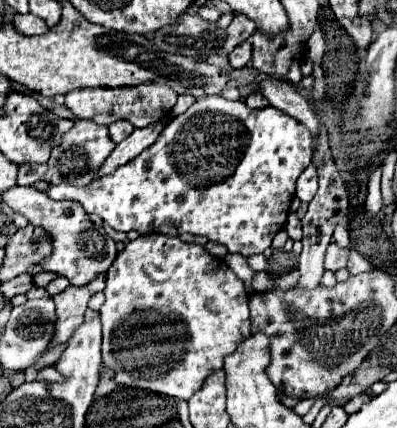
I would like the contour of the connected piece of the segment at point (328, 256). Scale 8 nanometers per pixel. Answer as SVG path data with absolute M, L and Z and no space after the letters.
M329 243L327 253L325 253L325 269L337 271L337 269L345 267L347 255L349 255L349 249L341 249L337 243Z

